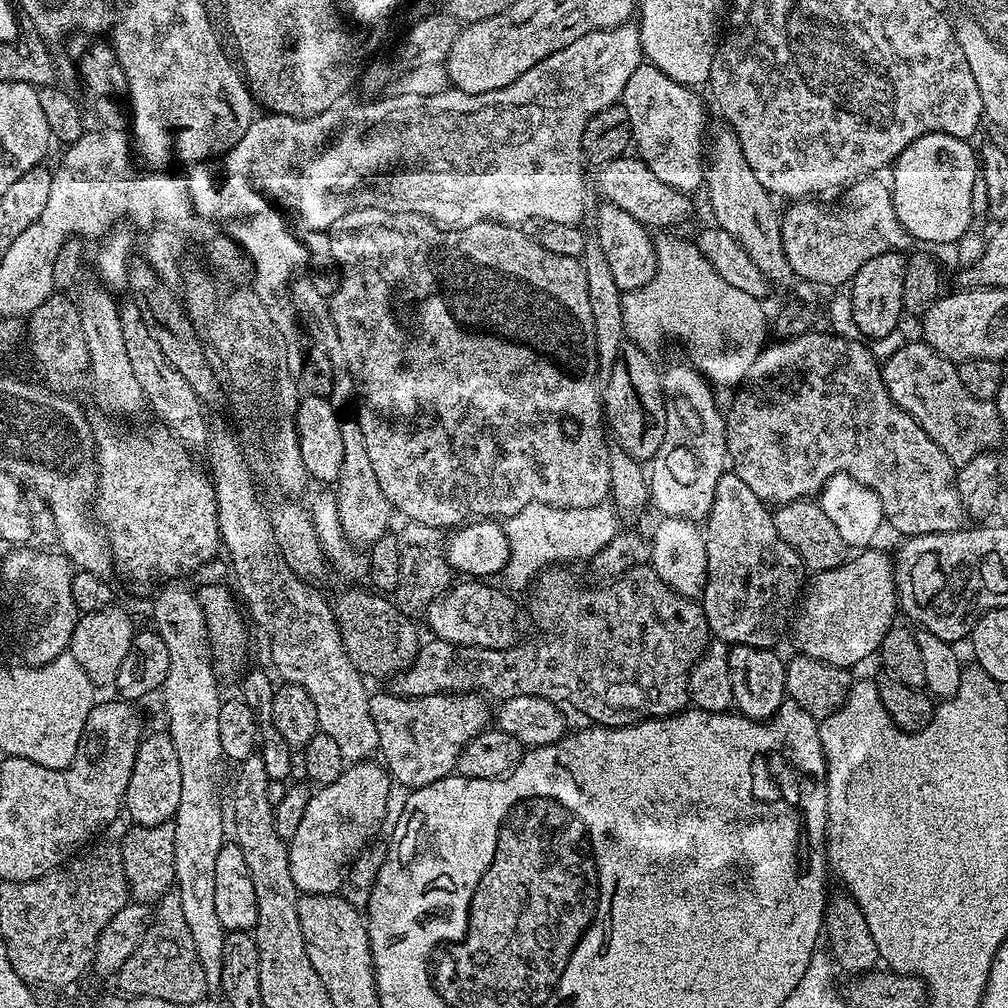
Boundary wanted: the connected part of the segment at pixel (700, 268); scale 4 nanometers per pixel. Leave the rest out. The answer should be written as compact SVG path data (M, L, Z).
M660 234L655 237L656 273L646 286L636 288L633 292L623 293L621 298L624 331L631 343L640 345L645 350L652 350L655 344L663 342L667 336L681 340L688 347L687 359L704 375L716 393L716 403L727 410L736 396L736 390L748 379L750 366L754 358L766 346L764 335L770 332L770 316L764 313L759 299L750 294L742 294L735 286L730 286L710 262L696 248L691 239L683 240L680 236Z

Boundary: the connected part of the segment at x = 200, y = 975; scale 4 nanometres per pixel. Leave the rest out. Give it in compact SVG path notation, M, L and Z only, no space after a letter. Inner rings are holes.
M165 892L155 905L154 920L155 916L156 924L147 925L140 945L120 968L119 991L130 996L166 998L166 1002L198 1002L205 999L209 991L206 974L202 970L202 962L198 962L198 950L194 950L194 938L190 938L186 917L182 914L179 892Z

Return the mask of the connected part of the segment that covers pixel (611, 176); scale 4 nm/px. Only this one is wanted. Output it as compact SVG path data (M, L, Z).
M625 154L610 161L599 169L600 192L609 204L626 210L645 229L668 230L671 224L680 224L692 216L693 197L686 192L679 192L674 186L668 186L658 180L646 162L636 154Z

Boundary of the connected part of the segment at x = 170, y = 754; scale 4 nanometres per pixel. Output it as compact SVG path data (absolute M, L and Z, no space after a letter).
M164 730L153 736L145 735L132 760L130 782L124 795L126 816L128 812L131 823L142 828L158 826L175 817L181 799L182 770L178 767L178 753L174 750L174 742Z

